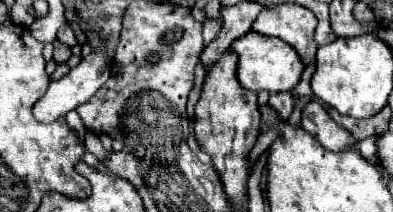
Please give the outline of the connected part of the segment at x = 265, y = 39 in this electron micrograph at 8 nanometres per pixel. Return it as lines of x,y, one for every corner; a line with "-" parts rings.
253,30
247,32
243,38
237,38
231,44
231,50
237,54
239,62
237,62
237,78
241,82
243,88
253,90
253,92
287,92
293,90
295,84
301,78
301,72
305,70
303,62
299,60
297,52
287,46
287,42
279,40
279,38
271,38
271,36
263,36
263,34
255,34

